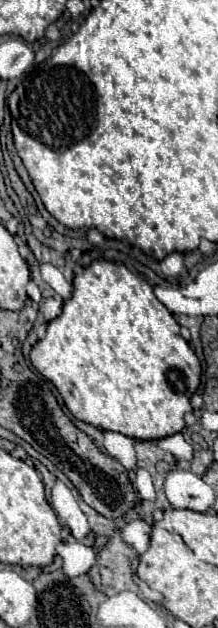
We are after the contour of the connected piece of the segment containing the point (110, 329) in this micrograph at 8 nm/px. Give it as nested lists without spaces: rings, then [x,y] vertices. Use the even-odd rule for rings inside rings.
[[[99,259],[73,279],[73,295],[63,313],[47,325],[45,339],[33,345],[29,355],[33,367],[61,393],[65,407],[81,421],[117,431],[131,439],[163,439],[183,431],[185,413],[193,411],[191,397],[201,383],[201,363],[189,343],[181,337],[173,313],[155,297],[153,287],[127,267]]]

